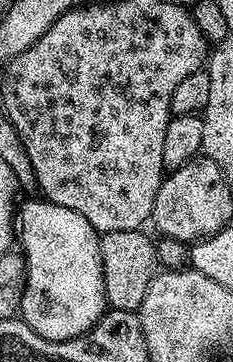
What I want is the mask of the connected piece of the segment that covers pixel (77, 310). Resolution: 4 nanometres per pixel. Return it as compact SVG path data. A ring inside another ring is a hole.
M27 198L23 205L17 208L17 240L21 245L21 251L25 262L27 263L27 285L25 286L25 294L21 298L21 319L37 334L41 334L41 338L46 340L75 340L79 336L86 336L92 328L98 324L99 320L108 311L109 305L105 298L105 282L103 281L103 271L101 270L101 250L99 249L100 233L95 231L95 227L85 218L81 218L81 214L77 214L77 210L69 210L65 206L57 206L46 198Z

